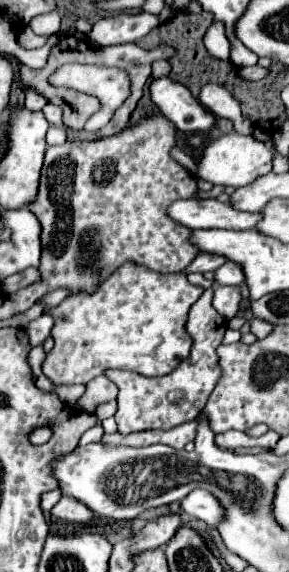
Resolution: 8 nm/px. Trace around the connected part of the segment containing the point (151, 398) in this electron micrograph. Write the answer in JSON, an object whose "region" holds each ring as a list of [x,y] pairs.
{"region":[[[205,289],[203,295],[195,301],[195,305],[189,311],[189,321],[187,321],[187,331],[193,337],[193,349],[191,355],[169,375],[163,377],[143,377],[139,373],[123,371],[123,369],[109,369],[105,375],[119,387],[117,403],[107,401],[97,405],[95,417],[99,421],[111,417],[115,411],[117,427],[119,433],[135,433],[135,431],[145,431],[145,429],[173,429],[181,423],[193,421],[203,405],[207,403],[207,397],[211,395],[211,389],[215,389],[215,381],[219,379],[219,357],[217,357],[217,347],[223,341],[225,329],[227,329],[227,319],[219,315],[213,305],[211,305],[213,289]]]}

